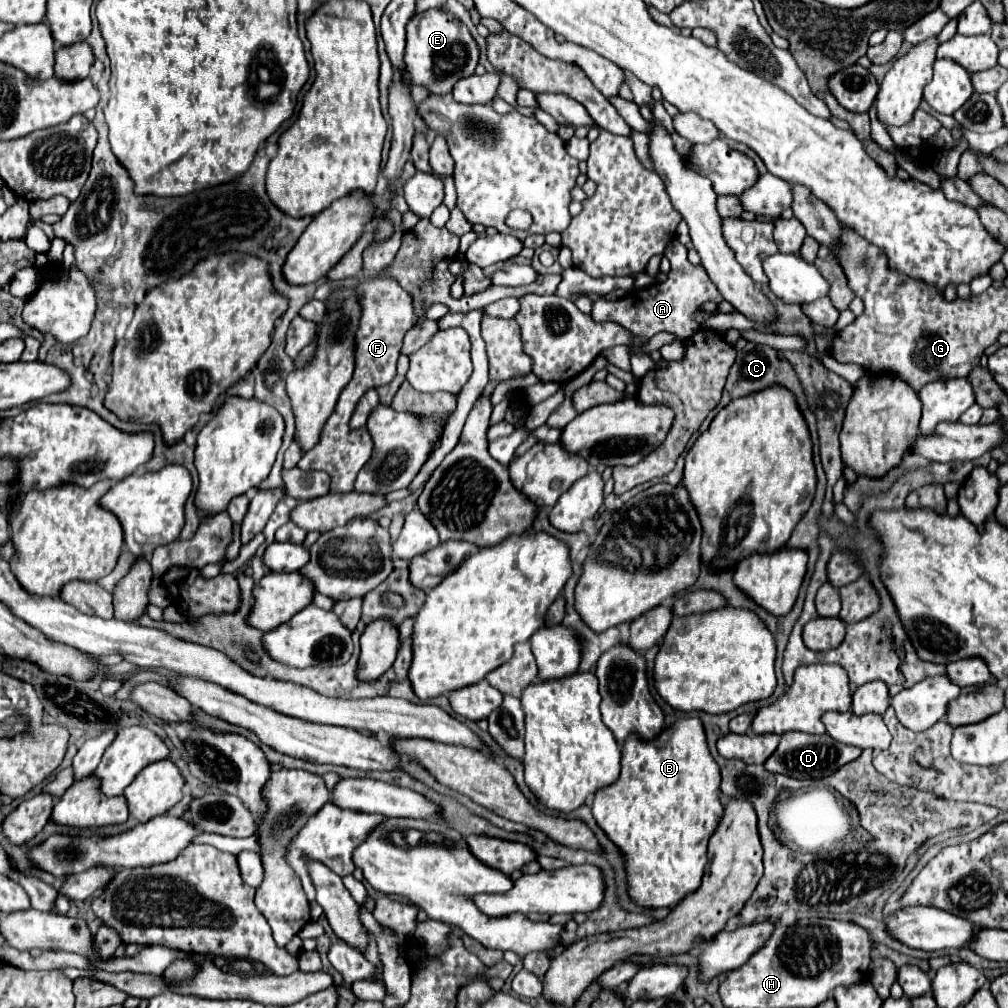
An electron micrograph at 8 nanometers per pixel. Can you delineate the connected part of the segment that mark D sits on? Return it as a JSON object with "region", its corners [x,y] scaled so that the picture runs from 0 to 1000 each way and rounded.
{"region":[[[782,725],[774,729],[774,739],[772,743],[760,753],[758,761],[764,767],[776,767],[788,773],[813,773],[821,771],[827,765],[831,765],[835,759],[851,753],[855,743],[845,741],[845,739],[833,739],[833,735],[825,733],[821,727],[817,729],[804,729],[804,727],[794,727],[794,725]]]}

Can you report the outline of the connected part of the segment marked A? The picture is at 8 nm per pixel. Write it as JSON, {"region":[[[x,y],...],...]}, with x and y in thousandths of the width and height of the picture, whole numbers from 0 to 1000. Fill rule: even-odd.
{"region":[[[669,237],[659,249],[659,253],[665,259],[665,271],[659,281],[650,281],[643,286],[621,291],[617,297],[611,297],[611,299],[601,299],[601,297],[589,299],[587,316],[591,320],[609,318],[631,334],[631,340],[625,342],[625,348],[623,348],[625,358],[627,358],[627,370],[631,376],[641,372],[645,366],[651,366],[645,352],[635,348],[637,342],[641,342],[651,330],[657,330],[657,328],[667,330],[671,336],[677,336],[677,338],[683,336],[688,330],[688,326],[694,326],[692,318],[688,316],[688,311],[694,307],[694,303],[703,298],[708,298],[711,302],[717,299],[710,283],[698,271],[698,265],[688,265],[683,259],[681,251],[683,251],[681,243],[677,243],[673,237]]]}

